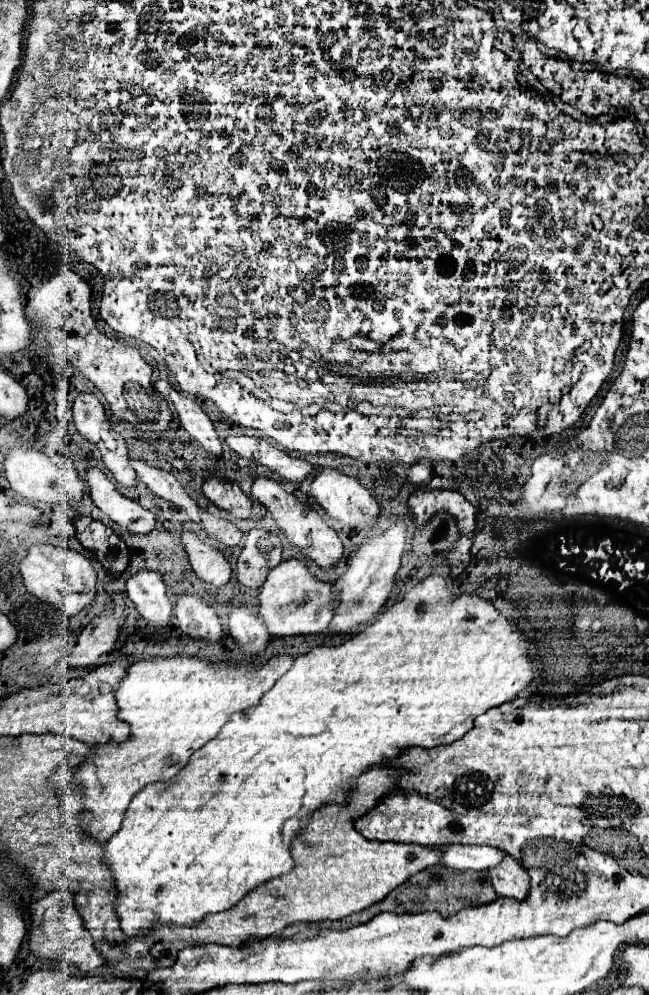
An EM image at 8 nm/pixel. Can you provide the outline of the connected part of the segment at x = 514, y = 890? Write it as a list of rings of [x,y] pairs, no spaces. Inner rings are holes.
[[[505,855],[503,861],[497,867],[487,869],[487,873],[493,879],[493,887],[495,887],[497,895],[501,895],[501,897],[507,895],[507,897],[513,897],[513,899],[521,899],[523,895],[527,895],[529,875],[509,855]]]

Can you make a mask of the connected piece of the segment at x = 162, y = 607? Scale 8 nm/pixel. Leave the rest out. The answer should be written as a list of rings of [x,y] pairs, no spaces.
[[[141,569],[127,577],[127,595],[135,603],[141,617],[149,627],[161,631],[169,627],[171,621],[171,601],[167,597],[167,589],[161,573]]]

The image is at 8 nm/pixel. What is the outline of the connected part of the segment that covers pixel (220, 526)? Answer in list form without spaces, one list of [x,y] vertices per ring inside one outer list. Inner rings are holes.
[[[209,513],[201,515],[201,525],[207,535],[217,537],[225,547],[237,547],[243,539],[243,533],[235,527],[235,523],[225,519],[209,519]]]

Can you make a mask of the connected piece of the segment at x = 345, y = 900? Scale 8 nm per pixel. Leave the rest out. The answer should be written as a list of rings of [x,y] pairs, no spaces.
[[[377,767],[359,775],[355,781],[353,795],[349,795],[343,805],[325,803],[323,807],[311,813],[311,817],[307,819],[307,827],[303,827],[303,833],[299,833],[291,843],[291,857],[295,861],[295,867],[287,875],[269,879],[267,883],[249,891],[231,909],[221,913],[209,913],[197,925],[157,925],[157,951],[175,957],[179,949],[197,943],[239,947],[251,935],[273,935],[297,921],[343,919],[381,901],[409,875],[425,867],[439,865],[439,853],[433,847],[369,841],[359,835],[353,827],[353,819],[367,813],[379,803],[383,795],[389,793],[389,789],[393,789],[393,783],[399,773],[401,771],[397,769]]]

